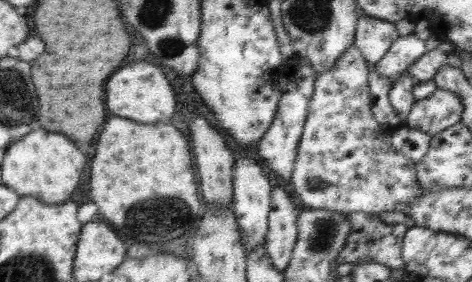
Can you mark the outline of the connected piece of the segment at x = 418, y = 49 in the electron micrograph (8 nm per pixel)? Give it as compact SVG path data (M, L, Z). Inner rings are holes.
M414 33L405 37L398 37L389 47L375 66L375 72L385 78L397 79L420 56L428 51L425 40L419 39Z

